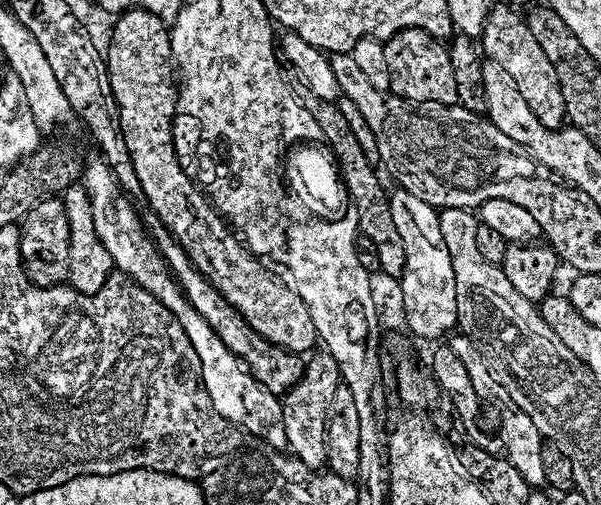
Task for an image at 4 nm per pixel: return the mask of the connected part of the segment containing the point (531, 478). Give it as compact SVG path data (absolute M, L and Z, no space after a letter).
M455 332L450 335L449 345L453 352L457 352L457 356L461 360L461 364L465 364L465 368L469 372L469 376L480 387L487 386L487 390L499 402L504 402L503 406L503 427L497 430L498 437L503 440L503 449L507 461L513 464L513 468L517 468L517 472L521 472L521 476L527 478L528 486L539 488L547 481L545 476L545 464L541 460L541 448L544 444L544 437L540 434L537 424L533 424L533 420L529 420L529 416L525 416L525 412L521 408L517 408L517 404L513 404L509 392L505 392L505 388L501 388L501 384L495 382L495 377L491 375L487 369L487 361L483 359L483 354L476 348L474 342L462 332Z

